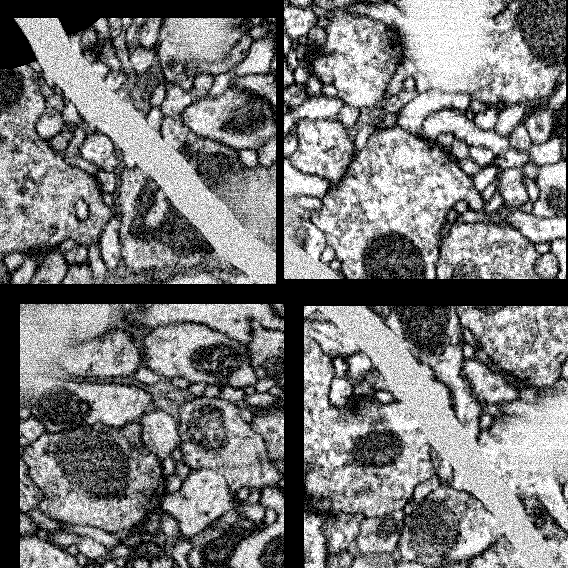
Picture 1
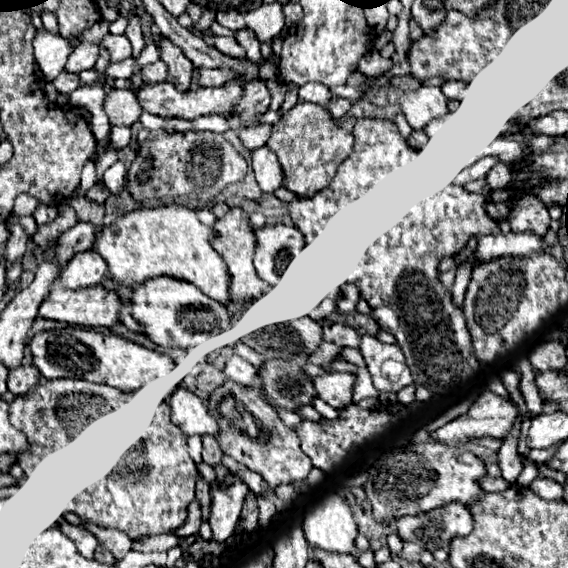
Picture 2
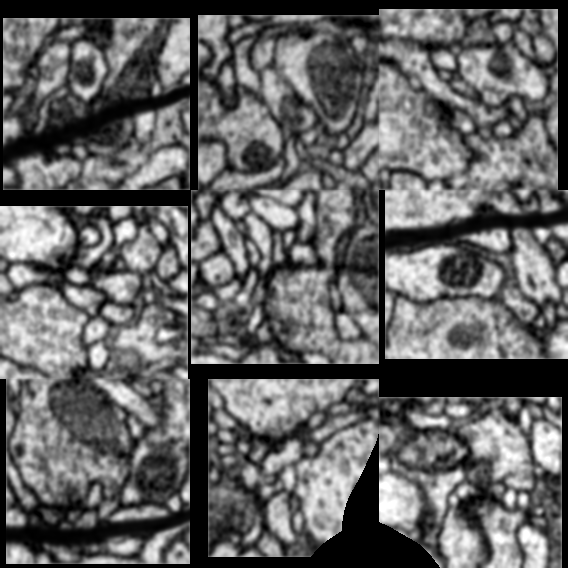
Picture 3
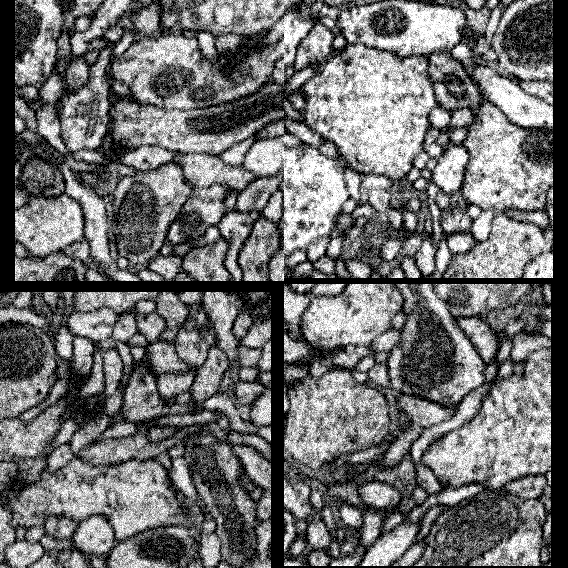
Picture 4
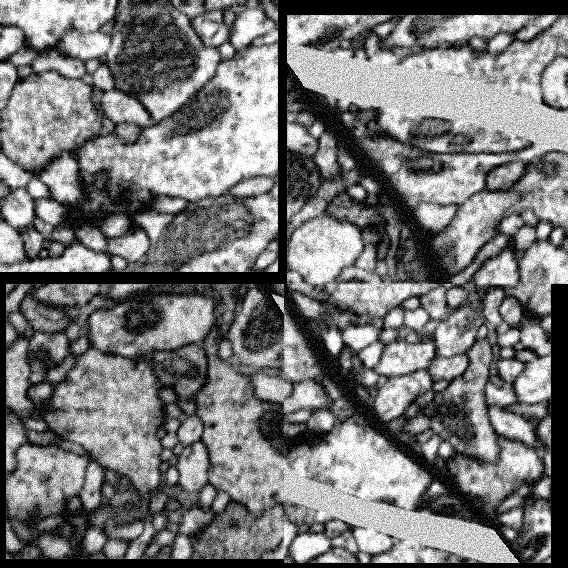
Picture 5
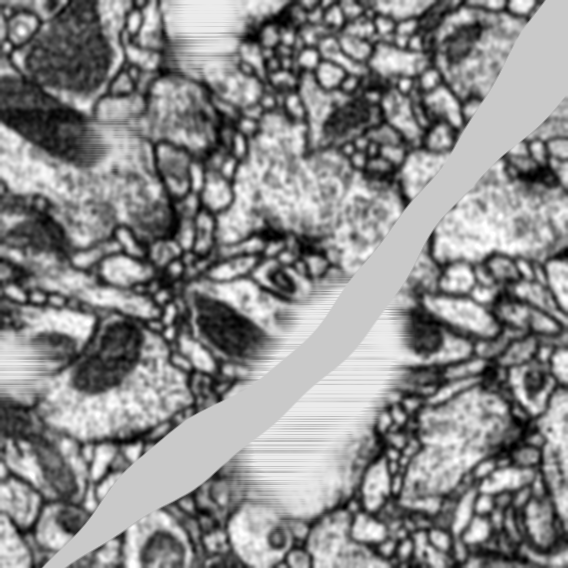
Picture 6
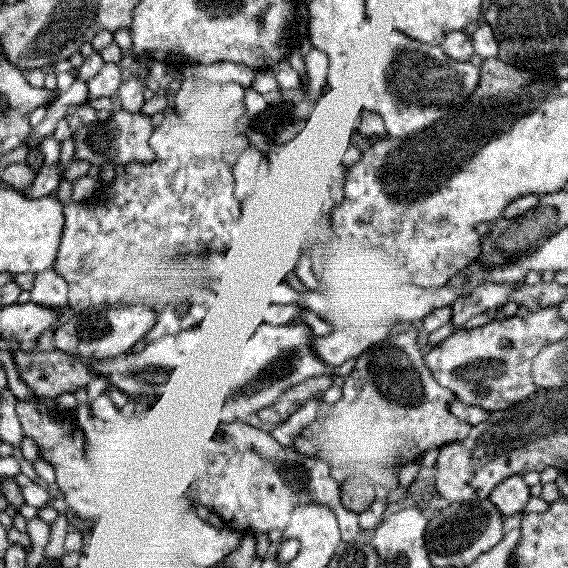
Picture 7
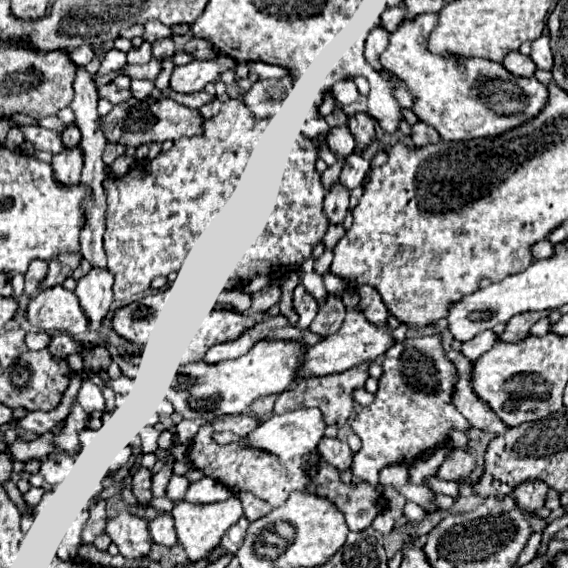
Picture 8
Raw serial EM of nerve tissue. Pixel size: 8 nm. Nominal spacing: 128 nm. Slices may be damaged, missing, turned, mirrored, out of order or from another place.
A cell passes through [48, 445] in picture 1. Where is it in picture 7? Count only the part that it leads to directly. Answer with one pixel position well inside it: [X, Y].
[84, 490]

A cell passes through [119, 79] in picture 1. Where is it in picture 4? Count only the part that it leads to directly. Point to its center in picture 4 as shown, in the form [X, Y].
[96, 326]

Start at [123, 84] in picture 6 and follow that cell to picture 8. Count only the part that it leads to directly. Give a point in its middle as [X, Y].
[422, 134]

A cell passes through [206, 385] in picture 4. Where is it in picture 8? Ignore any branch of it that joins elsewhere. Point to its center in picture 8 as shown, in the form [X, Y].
[134, 123]

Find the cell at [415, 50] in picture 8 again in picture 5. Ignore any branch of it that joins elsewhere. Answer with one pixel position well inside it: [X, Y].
[159, 63]

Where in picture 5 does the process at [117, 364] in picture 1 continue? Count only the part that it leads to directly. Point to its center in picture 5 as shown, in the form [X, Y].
[77, 288]

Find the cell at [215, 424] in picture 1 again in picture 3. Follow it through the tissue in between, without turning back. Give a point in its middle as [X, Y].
[98, 175]

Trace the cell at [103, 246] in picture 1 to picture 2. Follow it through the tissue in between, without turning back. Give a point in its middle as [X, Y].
[114, 178]

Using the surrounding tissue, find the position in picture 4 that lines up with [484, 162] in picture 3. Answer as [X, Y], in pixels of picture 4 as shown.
[446, 452]

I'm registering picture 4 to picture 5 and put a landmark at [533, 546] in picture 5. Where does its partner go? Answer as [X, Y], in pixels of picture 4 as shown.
[263, 562]

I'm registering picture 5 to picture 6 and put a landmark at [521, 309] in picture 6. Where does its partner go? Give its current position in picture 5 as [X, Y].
[57, 293]

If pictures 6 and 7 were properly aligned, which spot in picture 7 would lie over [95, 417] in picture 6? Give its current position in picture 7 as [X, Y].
[422, 439]

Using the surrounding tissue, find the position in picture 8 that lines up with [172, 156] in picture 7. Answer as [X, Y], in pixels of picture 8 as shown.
[227, 146]

